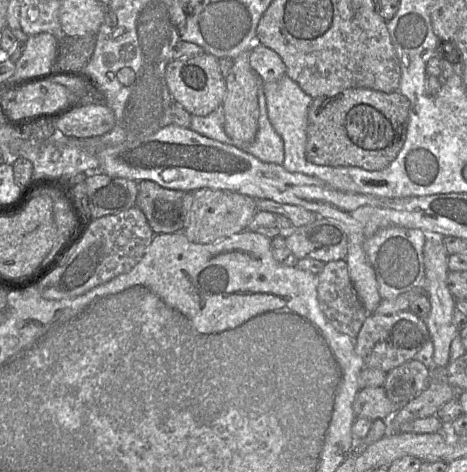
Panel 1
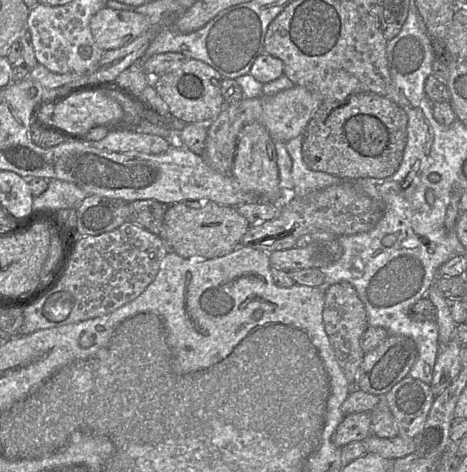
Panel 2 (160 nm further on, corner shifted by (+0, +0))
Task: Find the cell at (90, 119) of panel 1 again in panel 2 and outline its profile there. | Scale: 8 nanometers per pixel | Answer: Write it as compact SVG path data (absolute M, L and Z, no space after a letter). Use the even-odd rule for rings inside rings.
M142 130L138 132L110 132L101 138L84 138L88 144L109 152L141 152L147 154L161 154L172 145L171 140L151 135Z

